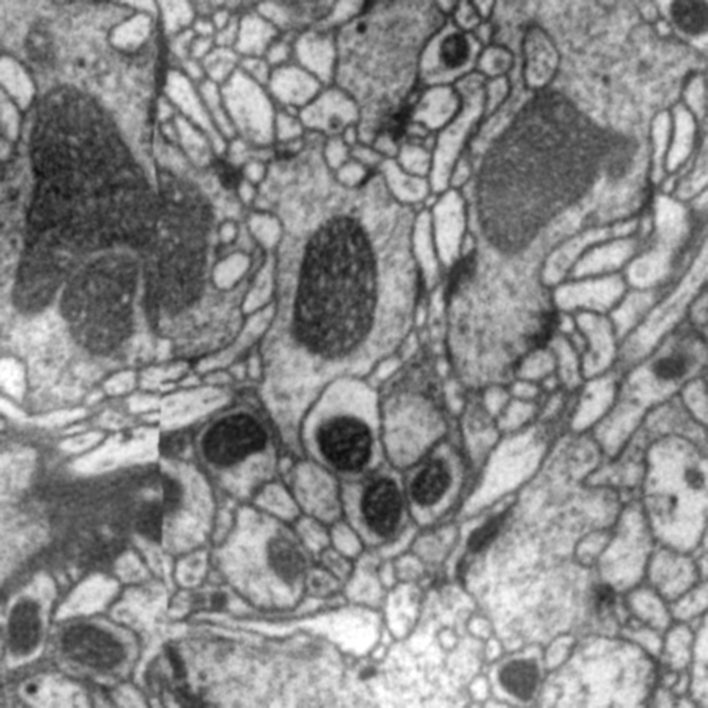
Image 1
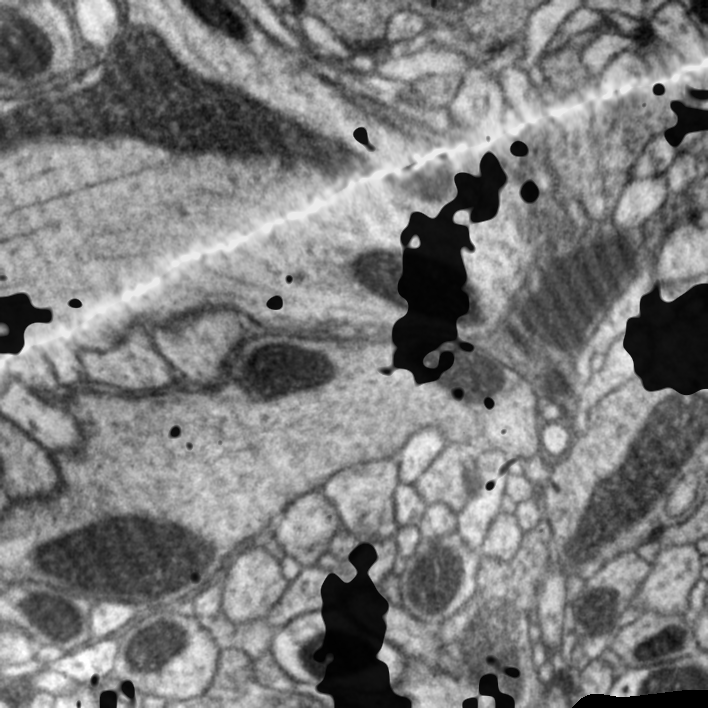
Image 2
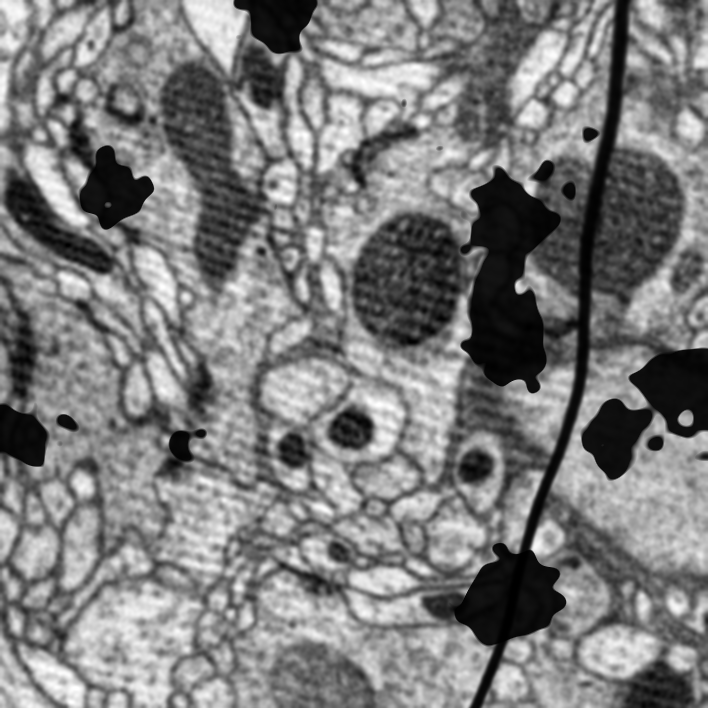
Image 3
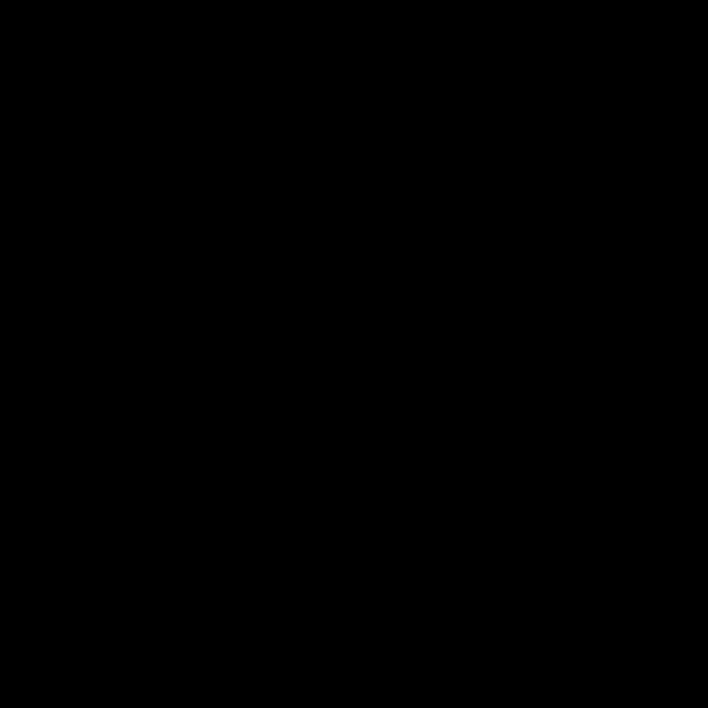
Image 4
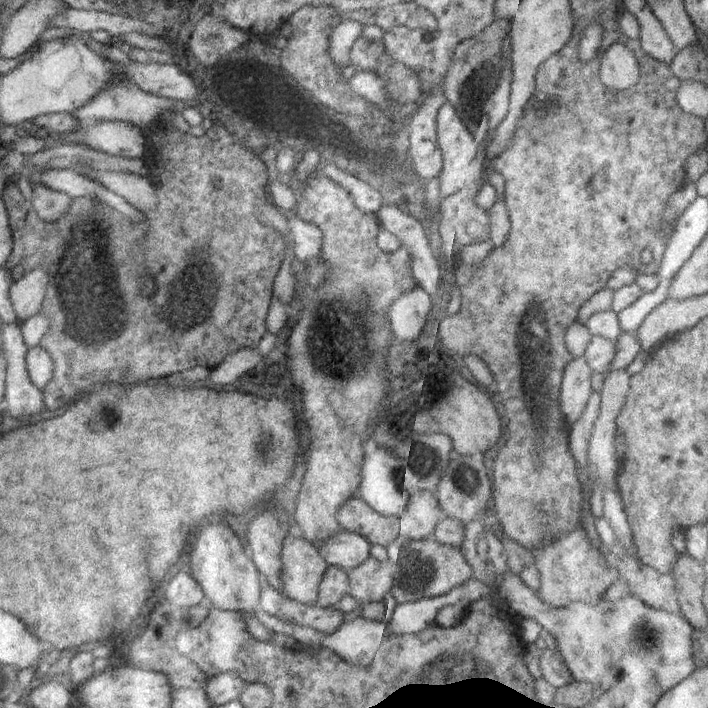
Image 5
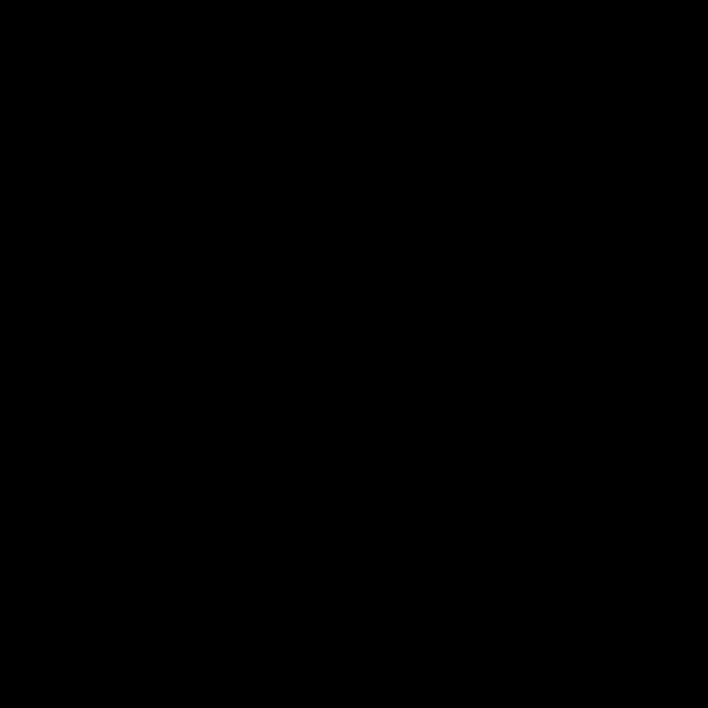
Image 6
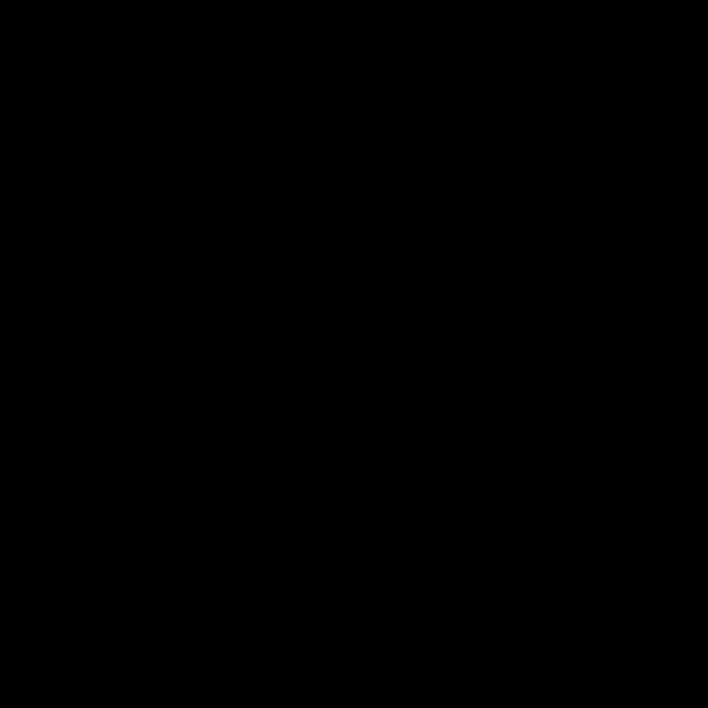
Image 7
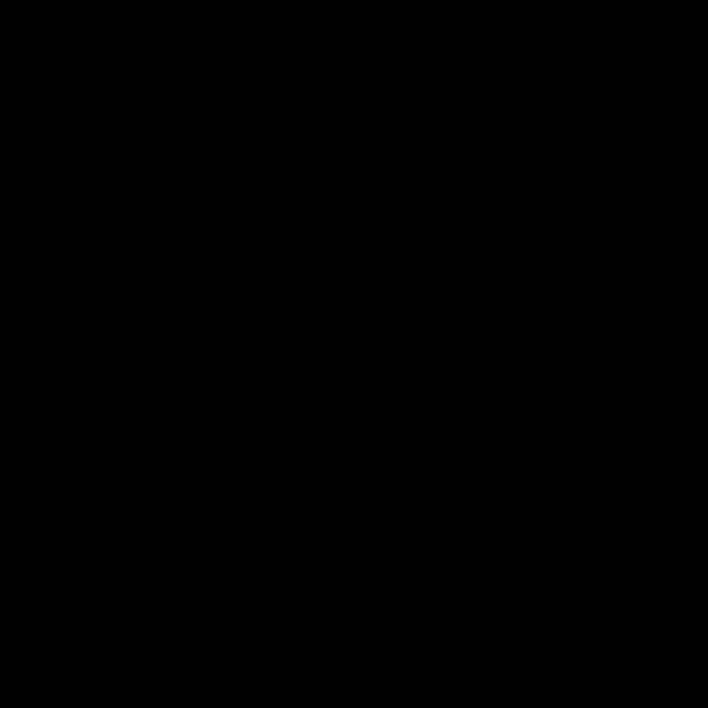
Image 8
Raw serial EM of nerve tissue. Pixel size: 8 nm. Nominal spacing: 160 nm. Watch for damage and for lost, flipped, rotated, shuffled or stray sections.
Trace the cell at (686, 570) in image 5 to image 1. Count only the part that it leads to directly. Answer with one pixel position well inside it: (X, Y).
(624, 561)

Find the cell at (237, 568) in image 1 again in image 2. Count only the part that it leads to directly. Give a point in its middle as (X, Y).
(308, 525)

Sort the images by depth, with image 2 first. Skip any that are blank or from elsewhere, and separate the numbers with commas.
2, 5, 3, 1

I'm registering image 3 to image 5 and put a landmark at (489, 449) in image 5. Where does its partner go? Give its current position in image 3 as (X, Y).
(263, 428)

